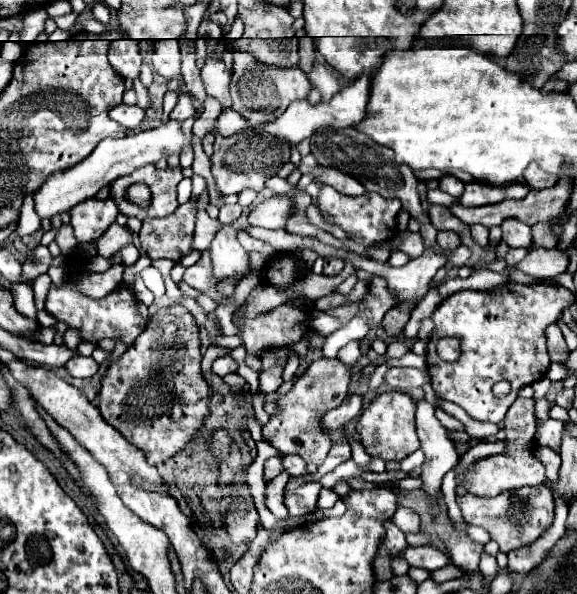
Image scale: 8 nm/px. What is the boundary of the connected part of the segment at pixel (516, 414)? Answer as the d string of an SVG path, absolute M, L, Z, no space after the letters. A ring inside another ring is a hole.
M516 398L516 404L508 408L508 414L504 418L506 426L506 442L508 450L504 454L494 454L488 458L482 458L474 464L474 468L468 468L458 484L464 484L466 490L474 496L494 496L506 490L514 490L520 486L532 486L532 484L544 484L544 466L532 456L532 434L536 426L536 416L534 416L534 400L530 398Z

